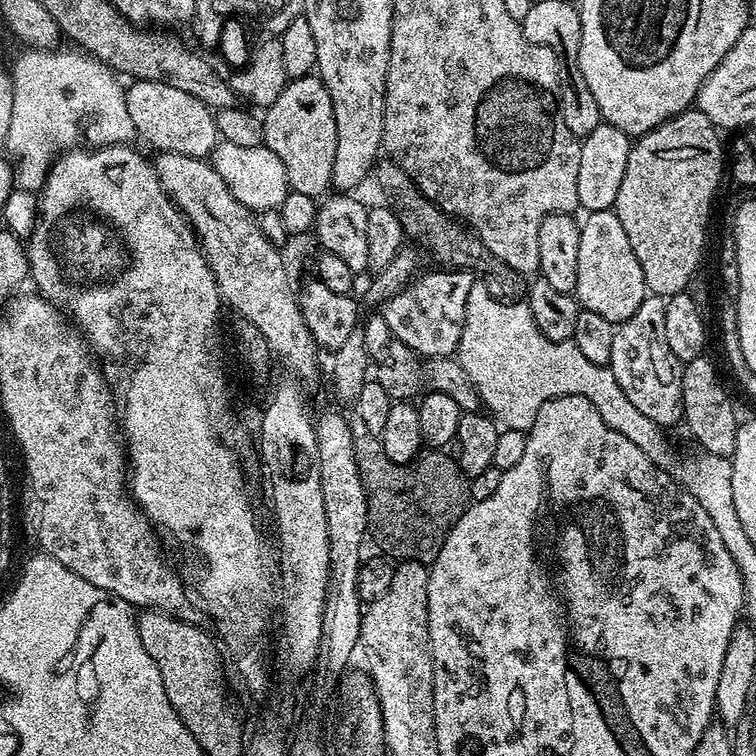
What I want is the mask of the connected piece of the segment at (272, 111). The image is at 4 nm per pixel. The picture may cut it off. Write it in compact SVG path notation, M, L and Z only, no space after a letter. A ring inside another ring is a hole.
M309 74L289 79L282 94L278 94L278 102L263 109L262 119L263 147L269 148L282 162L289 189L298 194L323 197L329 191L334 174L336 123L330 94L319 75Z

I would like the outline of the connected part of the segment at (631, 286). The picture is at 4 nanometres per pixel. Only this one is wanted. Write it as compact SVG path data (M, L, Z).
M615 211L589 212L583 218L578 238L578 282L574 295L583 311L599 314L615 326L630 318L649 295L642 278L642 266L638 266L638 258L634 258L630 238L626 238L626 230L622 230L622 222L618 222Z

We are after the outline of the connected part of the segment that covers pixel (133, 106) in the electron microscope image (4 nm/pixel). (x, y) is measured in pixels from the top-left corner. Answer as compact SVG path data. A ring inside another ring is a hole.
M132 80L125 87L124 101L130 114L133 133L141 136L157 153L173 152L187 156L207 157L218 143L216 117L213 109L208 108L198 98L166 86L166 82Z

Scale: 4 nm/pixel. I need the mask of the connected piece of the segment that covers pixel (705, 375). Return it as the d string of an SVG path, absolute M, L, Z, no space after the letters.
M707 355L699 356L684 364L682 374L682 406L684 407L683 427L688 427L688 432L697 440L703 451L712 456L731 457L736 445L736 408L720 381L714 365L708 361Z

